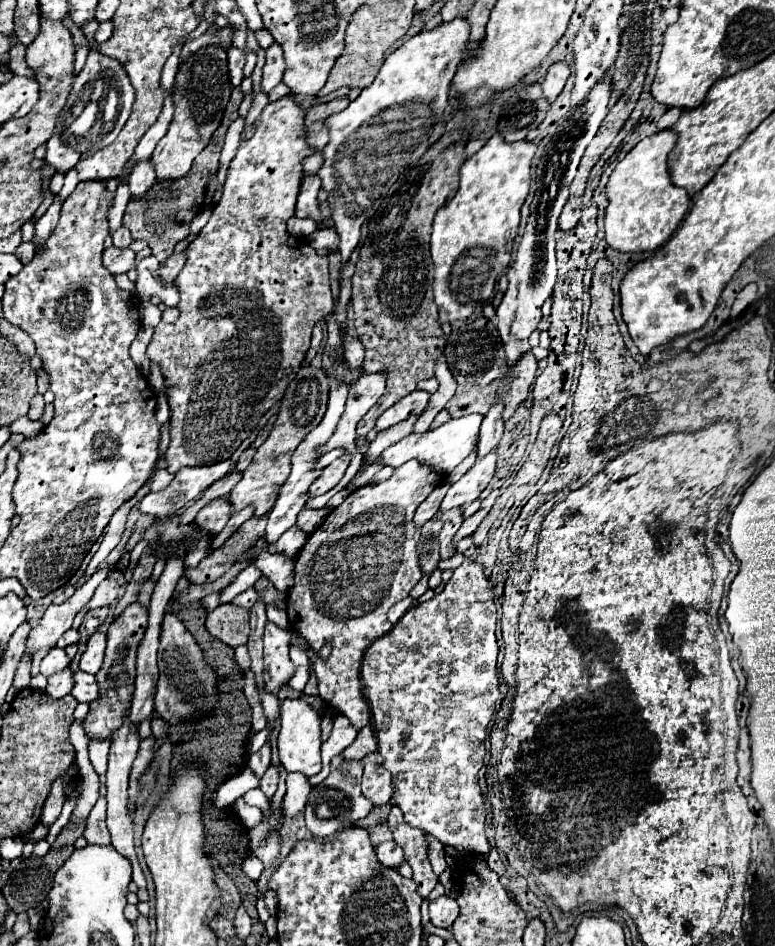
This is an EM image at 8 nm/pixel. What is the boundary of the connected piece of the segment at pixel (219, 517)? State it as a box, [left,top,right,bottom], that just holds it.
[196,497,232,535]

